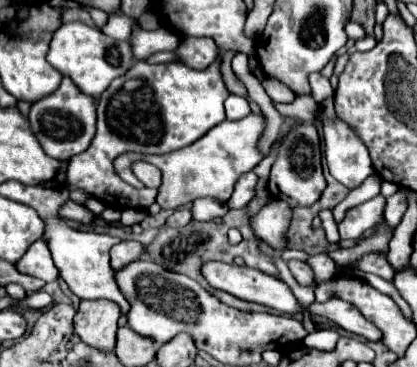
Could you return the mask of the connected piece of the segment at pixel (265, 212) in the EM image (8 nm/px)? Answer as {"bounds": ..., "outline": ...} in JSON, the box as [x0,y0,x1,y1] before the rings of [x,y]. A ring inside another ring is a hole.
{"bounds":[251,202,291,250],"outline":[[[273,202],[263,206],[251,220],[253,230],[275,250],[285,248],[285,230],[289,226],[291,210],[285,202]]]}

